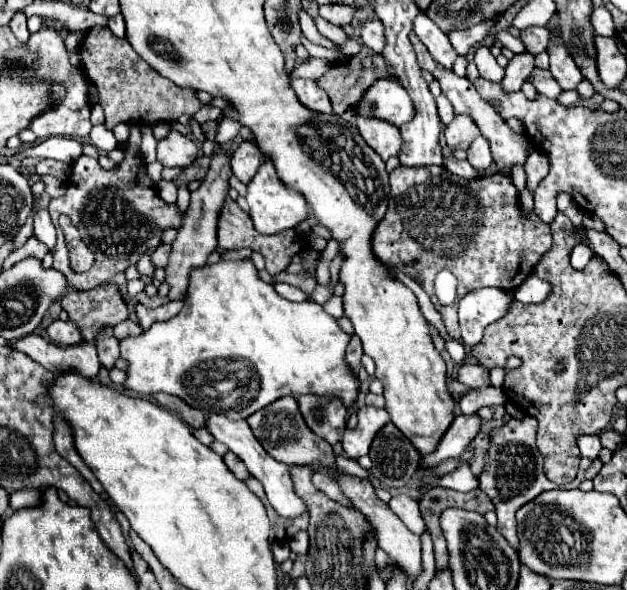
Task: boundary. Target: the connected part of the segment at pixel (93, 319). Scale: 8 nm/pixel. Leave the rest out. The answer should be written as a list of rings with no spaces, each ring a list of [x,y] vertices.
[[[105,283],[91,291],[67,291],[63,295],[63,309],[69,313],[69,321],[83,331],[85,341],[93,339],[99,327],[115,327],[129,317],[129,309],[115,283]]]

